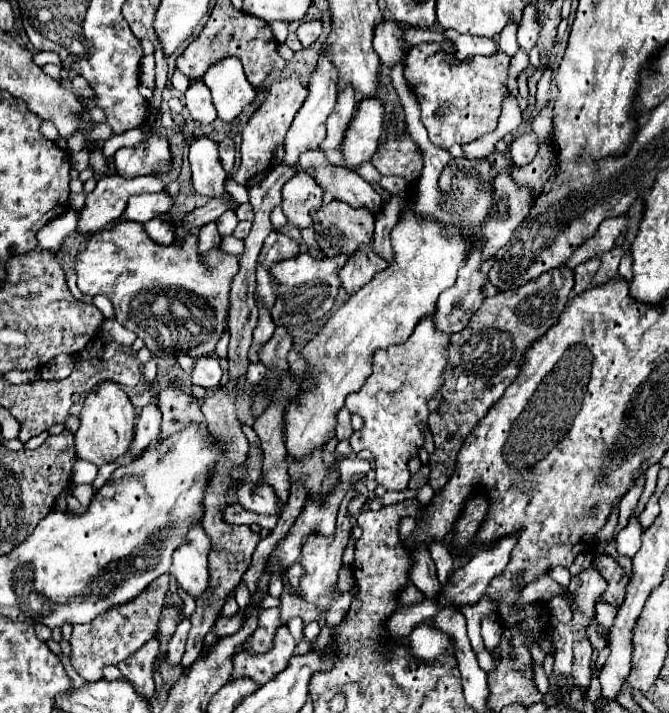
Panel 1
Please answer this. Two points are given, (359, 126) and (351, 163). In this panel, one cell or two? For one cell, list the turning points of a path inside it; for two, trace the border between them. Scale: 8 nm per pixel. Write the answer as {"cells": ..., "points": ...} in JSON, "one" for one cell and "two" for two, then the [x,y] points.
{"cells":"one","points":[[361,145]]}

